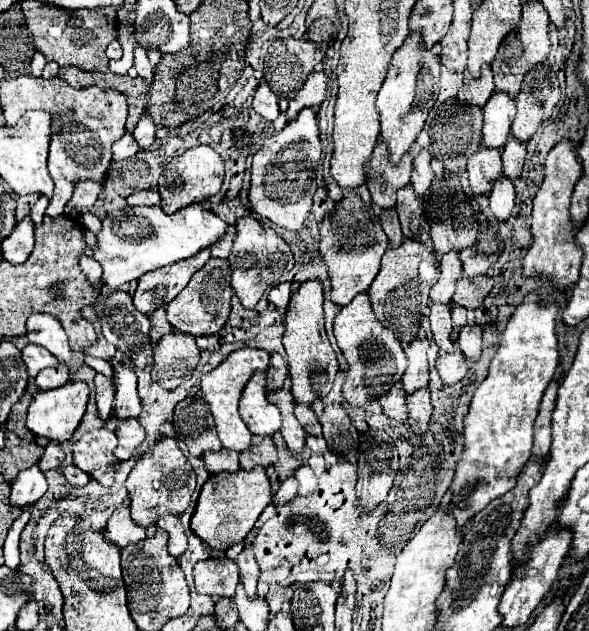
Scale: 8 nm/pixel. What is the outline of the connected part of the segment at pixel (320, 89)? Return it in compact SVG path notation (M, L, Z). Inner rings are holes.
M315 70L307 76L305 86L301 90L297 90L297 94L289 100L289 110L287 110L287 120L293 120L299 110L311 106L311 108L319 108L321 102L325 100L327 94L327 74L323 70Z

